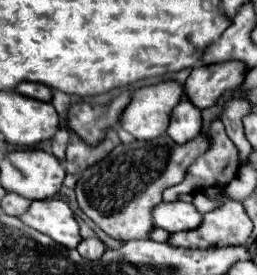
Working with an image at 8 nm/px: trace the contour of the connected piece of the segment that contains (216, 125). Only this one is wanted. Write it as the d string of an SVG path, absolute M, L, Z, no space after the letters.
M220 120L212 122L210 136L212 136L212 146L204 154L204 162L202 162L202 156L200 156L188 168L186 178L178 186L170 186L170 188L164 190L166 202L178 200L178 194L194 194L194 192L200 192L208 186L224 188L238 174L238 168L240 168L238 148L226 136Z

